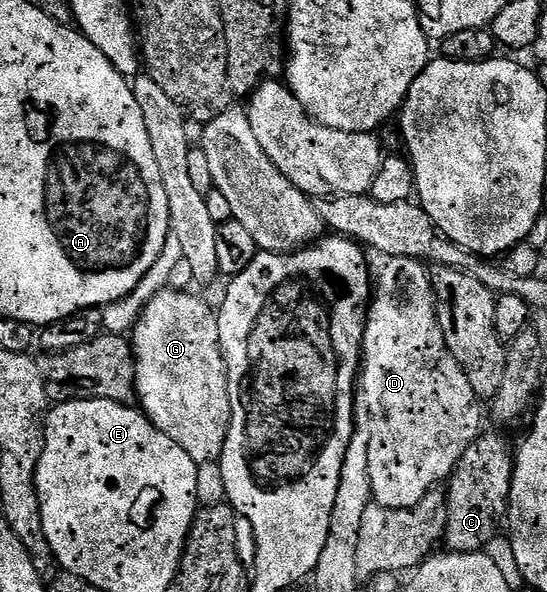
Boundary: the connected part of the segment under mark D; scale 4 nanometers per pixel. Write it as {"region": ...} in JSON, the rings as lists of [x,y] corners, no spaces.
{"region":[[[392,257],[386,262],[387,265],[384,267],[380,273],[377,273],[377,280],[373,285],[373,296],[369,302],[369,308],[367,311],[367,326],[363,329],[363,348],[361,350],[361,395],[369,403],[369,415],[373,419],[373,439],[369,439],[369,479],[371,480],[371,495],[374,501],[374,504],[380,505],[381,507],[389,507],[390,509],[412,509],[417,507],[417,503],[421,503],[421,499],[425,499],[427,493],[432,492],[436,487],[442,486],[439,485],[448,480],[451,474],[455,472],[457,463],[465,455],[467,448],[475,442],[479,436],[481,436],[481,430],[484,428],[483,425],[483,415],[485,419],[485,409],[481,406],[481,399],[473,391],[473,387],[469,387],[469,379],[465,379],[465,371],[461,371],[461,367],[457,363],[457,359],[453,359],[453,355],[449,351],[449,347],[445,343],[445,335],[441,331],[439,326],[439,316],[435,310],[435,292],[431,286],[431,273],[429,272],[428,266],[422,261],[413,259],[412,257]]]}

